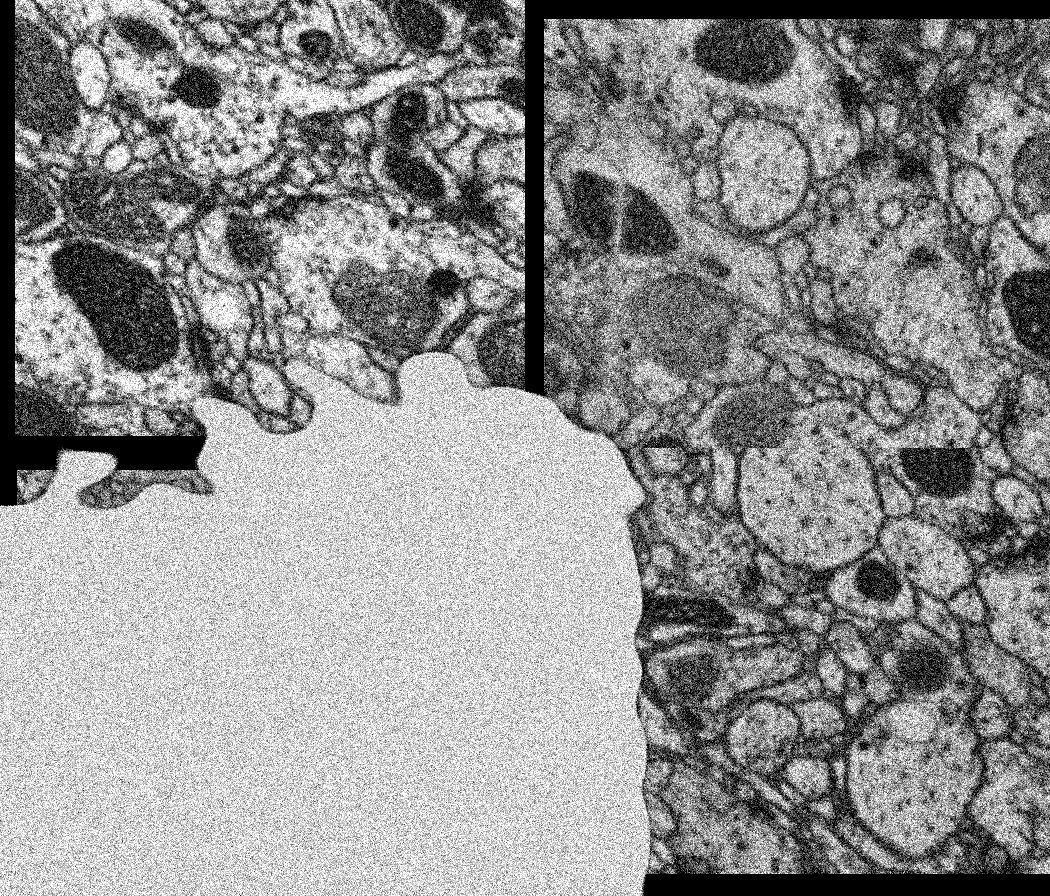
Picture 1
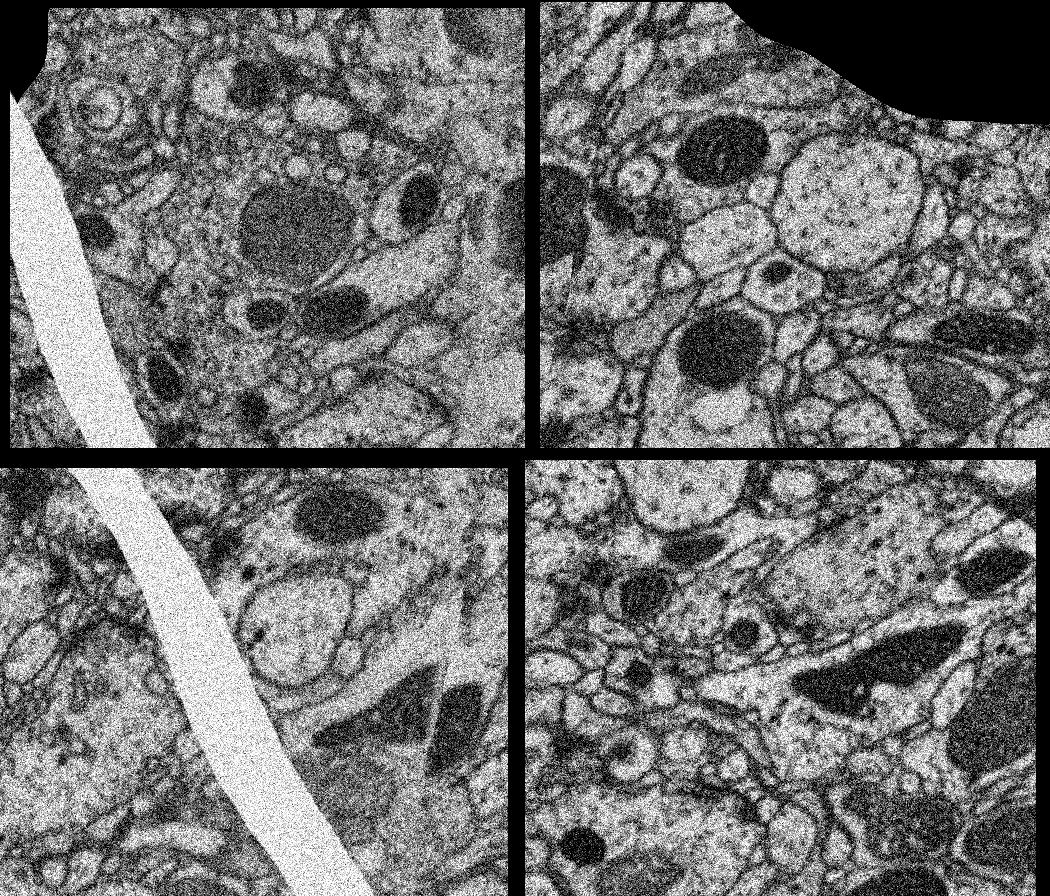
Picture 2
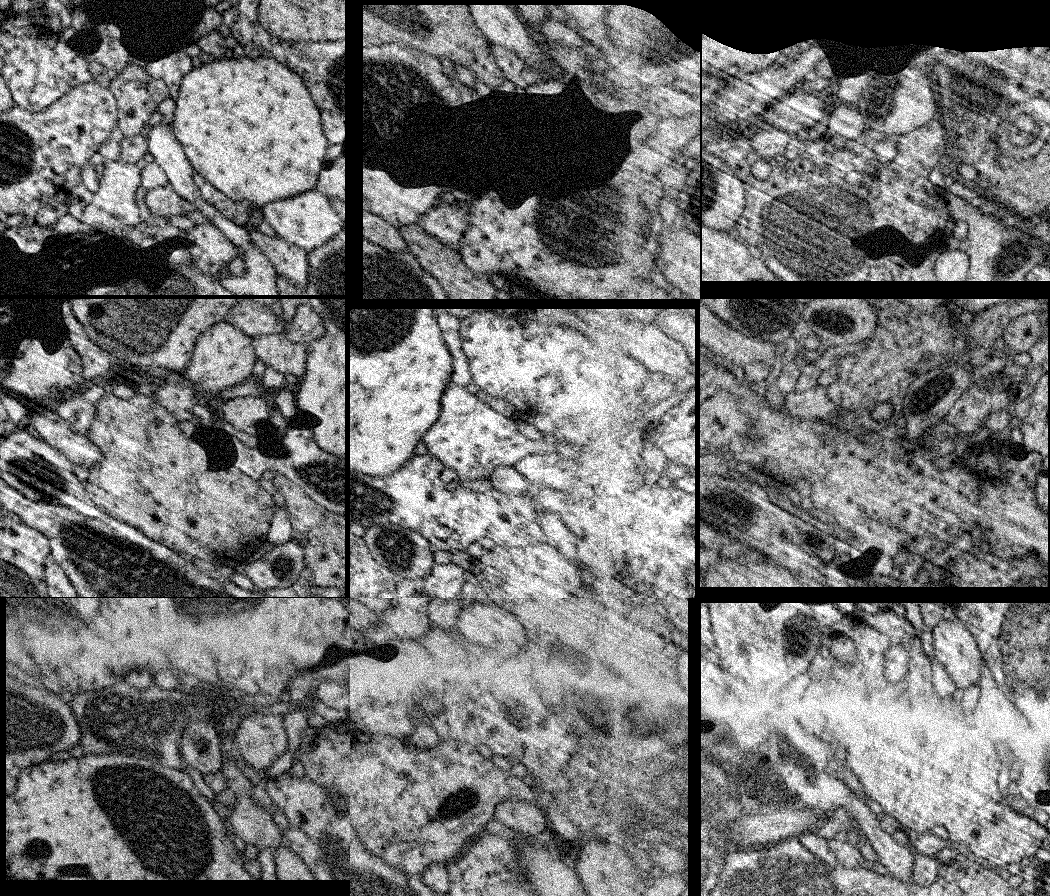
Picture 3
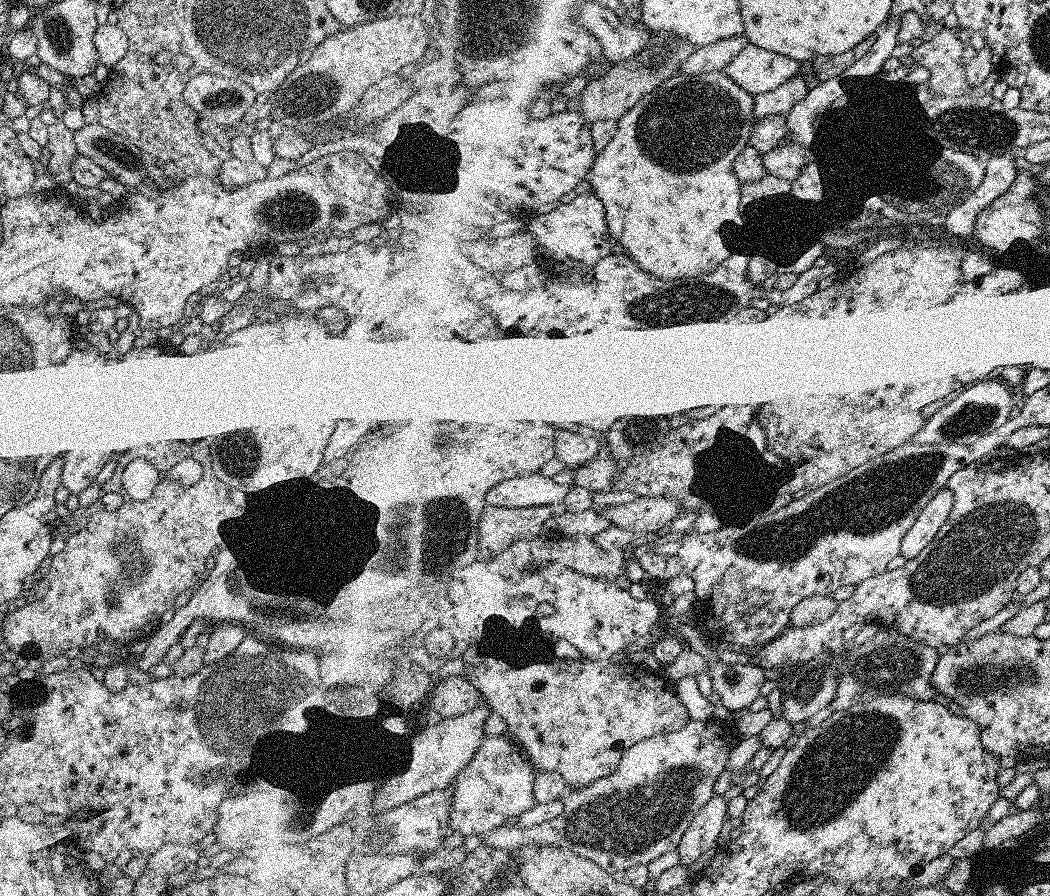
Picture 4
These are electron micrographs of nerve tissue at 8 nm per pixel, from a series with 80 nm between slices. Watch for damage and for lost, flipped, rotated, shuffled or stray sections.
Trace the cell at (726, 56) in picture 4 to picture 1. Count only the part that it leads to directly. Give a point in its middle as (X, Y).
(934, 614)

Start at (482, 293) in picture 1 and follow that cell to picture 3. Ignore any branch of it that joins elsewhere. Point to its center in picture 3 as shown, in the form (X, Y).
(528, 819)

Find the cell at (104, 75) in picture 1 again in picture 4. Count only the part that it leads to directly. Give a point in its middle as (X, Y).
(932, 518)

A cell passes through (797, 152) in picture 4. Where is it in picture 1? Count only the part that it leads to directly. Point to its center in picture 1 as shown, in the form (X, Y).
(804, 686)

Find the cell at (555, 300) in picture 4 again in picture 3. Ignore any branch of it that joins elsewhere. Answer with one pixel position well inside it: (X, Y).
(415, 498)

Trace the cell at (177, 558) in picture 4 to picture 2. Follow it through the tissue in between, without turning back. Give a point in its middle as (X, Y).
(58, 773)

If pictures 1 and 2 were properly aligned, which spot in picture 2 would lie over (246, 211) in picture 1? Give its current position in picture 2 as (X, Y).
(783, 810)

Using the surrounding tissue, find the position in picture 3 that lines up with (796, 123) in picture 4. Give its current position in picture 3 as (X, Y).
(257, 267)

